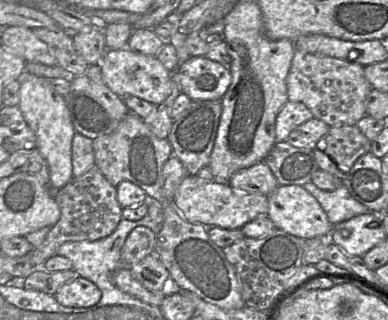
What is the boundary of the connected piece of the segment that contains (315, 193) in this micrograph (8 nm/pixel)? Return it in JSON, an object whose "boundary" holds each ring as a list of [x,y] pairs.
{"boundary":[[[311,182],[302,187],[320,203],[332,225],[371,212],[368,207],[354,199],[344,185],[333,191],[321,190]]]}

